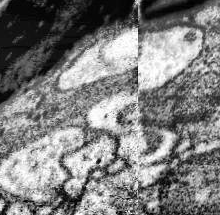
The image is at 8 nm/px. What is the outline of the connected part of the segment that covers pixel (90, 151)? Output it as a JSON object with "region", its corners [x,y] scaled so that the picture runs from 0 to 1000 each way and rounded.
{"region":[[[455,623],[391,660],[364,698],[309,707],[282,735],[282,772],[309,791],[318,828],[286,860],[286,893],[309,921],[359,921],[382,884],[409,800],[445,781],[482,781],[527,744],[527,679],[536,651]]]}

